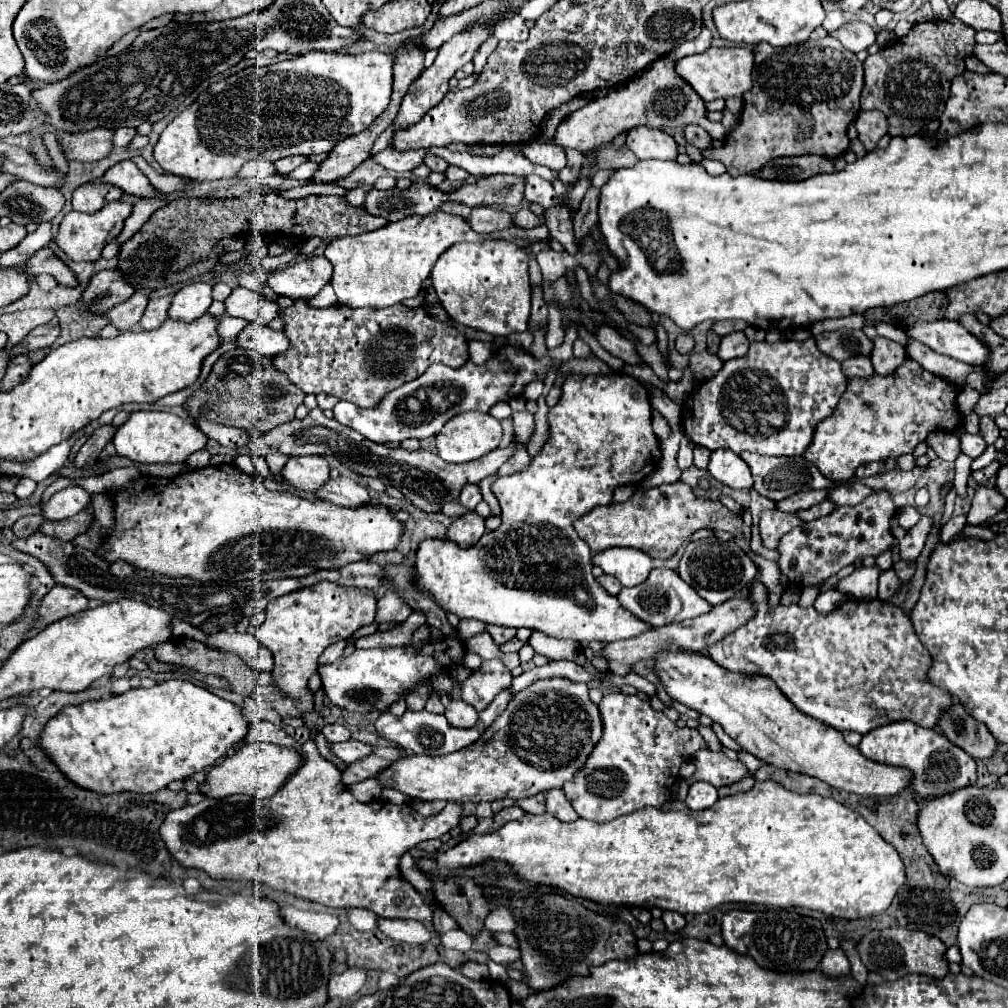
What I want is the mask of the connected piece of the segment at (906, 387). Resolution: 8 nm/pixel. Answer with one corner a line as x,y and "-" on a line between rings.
908,358
892,376
876,374
848,380
848,388
842,394
834,416
818,424
804,458
828,480
842,482
854,478
856,468
862,464
914,452
916,444
924,442
932,430
956,432
960,426
962,416
956,408
954,384
926,372

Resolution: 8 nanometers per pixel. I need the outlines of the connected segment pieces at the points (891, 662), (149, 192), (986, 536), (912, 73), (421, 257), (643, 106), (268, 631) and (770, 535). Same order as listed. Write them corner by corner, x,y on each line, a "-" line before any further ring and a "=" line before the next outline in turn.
756,582
748,594
758,604
756,616
748,620
748,624
744,624
738,632
732,632
708,648
708,656
718,666
730,672
746,676
760,674
774,680
782,694
800,712
840,732
854,730
866,734
878,726
898,720
910,720
924,728
936,728
938,718
950,708
952,698
948,692
942,692
940,688
934,688
926,682
926,672
932,664
932,658
914,634
910,618
898,606
880,600
846,600
828,616
818,614
812,606
800,608
798,604
788,608
778,606
776,612
770,614
768,594
764,594
764,590
766,586
=
132,160
118,162
102,178
106,182
122,188
126,194
140,196
140,198
154,198
156,196
154,186
148,182
148,178
138,170
138,166
=
966,524
964,526
964,530
962,530
962,534
964,536
972,536
972,538
980,538
980,540
992,540
996,534
988,528
988,526
970,526
970,524
=
948,18
948,20
928,20
922,24
912,26
912,30
898,38
894,44
882,48
878,54
868,56
864,62
864,90
862,90
862,108
864,110
882,110
888,118
890,124
890,136
914,136
918,134
928,122
938,120
940,114
944,112
944,104
950,94
950,80
958,74
964,72
964,58
972,56
974,50
974,34
976,30
966,26
958,18
=
434,212
430,216
410,216
398,222
388,222
384,228
378,228
368,234
334,238
326,246
324,256
330,260
334,268
330,284
340,304
346,304
350,308
362,306
386,308
418,296
420,286
430,276
438,256
452,244
502,238
526,246
526,240
516,238
516,234
518,234
516,228
508,228
502,232
494,232
490,236
478,236
476,232
472,232
466,220
450,216
446,212
=
662,58
638,72
634,80
628,80
626,84
612,88
608,96
596,98
588,102
584,108
572,112
568,118
560,122
554,138
542,138
542,142
552,142
562,148
576,148
580,152
592,152
638,124
646,124
650,128
660,130
676,130
688,124
702,124
712,138
722,140
726,136
726,128
720,128
718,122
708,120
704,100
698,100
698,94
686,82
678,80
678,76
674,76
674,62
=
316,582
312,586
300,588
296,592
284,594
272,600
266,608
266,620
258,628
260,642
274,654
272,680
288,696
294,698
296,708
302,714
314,710
312,692
308,690
308,680
316,668
318,658
330,644
348,638
358,628
374,622
376,616
376,596
372,590
360,590
354,594
336,590
334,582
=
776,508
764,510
762,516
760,516
760,536
762,536
764,546
776,548
780,536
790,532
798,524
804,524
804,522
798,520
796,514
786,514
786,512
780,512

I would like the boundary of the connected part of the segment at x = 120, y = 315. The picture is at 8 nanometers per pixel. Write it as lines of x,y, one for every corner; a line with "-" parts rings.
142,288
142,290
136,290
134,296
130,296
126,302
110,308
108,312
104,312
102,316
108,320
108,324
114,324
120,332
126,332
130,330
134,324
140,322
144,310
146,310
146,304
148,304
148,290
150,288

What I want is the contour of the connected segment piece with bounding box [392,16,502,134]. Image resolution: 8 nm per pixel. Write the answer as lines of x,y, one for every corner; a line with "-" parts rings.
482,16
482,18
478,18
472,26
464,28
462,32
454,34
448,42
444,42
442,48
438,48
438,56
436,56
434,64
422,72
422,76
410,86
408,94
404,96
402,106
400,106
400,110
398,110
398,116
394,118
394,124
392,124
392,132
394,132
394,134
400,132
400,130
404,130
404,128
414,126
416,122
420,122
420,120
424,118
424,114
426,114
430,108
434,108
434,106
444,98
444,94
450,90
448,80
456,74
458,68
462,68
464,64
472,62
472,58
474,58
474,54
478,52
480,44
482,44
486,38
490,38
490,36
494,34
494,26
496,26
500,20
502,20
502,16
494,16
494,18

